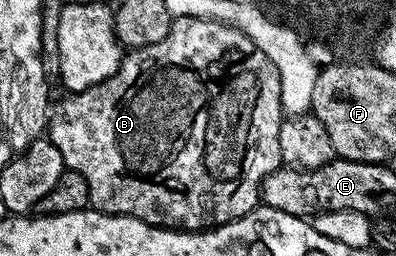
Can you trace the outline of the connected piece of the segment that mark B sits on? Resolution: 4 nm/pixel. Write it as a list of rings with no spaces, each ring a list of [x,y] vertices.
[[[188,16],[173,18],[170,33],[162,37],[162,41],[129,50],[121,58],[118,70],[109,79],[85,91],[68,93],[63,97],[65,99],[57,107],[55,104],[51,108],[50,118],[46,124],[47,138],[51,139],[58,153],[62,153],[65,168],[86,177],[86,185],[90,189],[89,204],[106,215],[129,215],[135,219],[143,219],[151,227],[166,227],[178,231],[198,232],[215,229],[221,223],[233,223],[235,219],[249,215],[261,206],[261,183],[282,163],[278,145],[278,133],[282,122],[278,69],[270,61],[270,57],[256,49],[246,33],[229,23]]]

